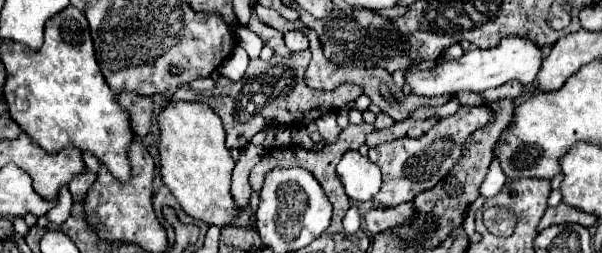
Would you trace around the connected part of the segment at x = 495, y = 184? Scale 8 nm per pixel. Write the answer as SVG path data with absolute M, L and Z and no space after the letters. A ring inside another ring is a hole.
M494 156L490 164L490 172L488 172L486 180L482 182L482 196L484 198L496 196L504 184L506 184L506 174L500 168L498 156Z

